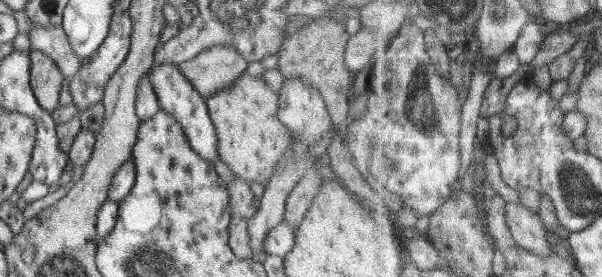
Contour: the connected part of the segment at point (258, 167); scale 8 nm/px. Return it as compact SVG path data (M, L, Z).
M245 73L228 88L206 98L218 137L220 159L245 183L254 181L266 185L292 147L293 133L277 115L278 94L264 79Z

